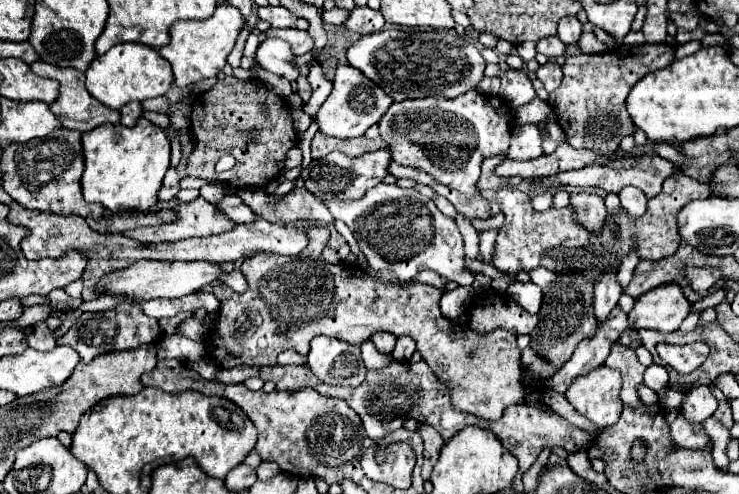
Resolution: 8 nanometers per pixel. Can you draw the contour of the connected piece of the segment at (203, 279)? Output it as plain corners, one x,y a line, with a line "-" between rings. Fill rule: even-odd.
140,259
126,269
114,271
104,277
98,289
110,295
128,295
132,299
178,299
188,293
196,293
206,285
212,285
220,279
224,271
218,263
212,261
174,261
174,263
160,263
154,259

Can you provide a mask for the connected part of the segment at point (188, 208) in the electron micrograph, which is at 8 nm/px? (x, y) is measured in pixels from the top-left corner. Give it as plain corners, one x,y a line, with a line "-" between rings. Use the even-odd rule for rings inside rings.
198,197
196,201
178,205
176,213
178,213
178,221
174,221
170,225
140,227
140,229
134,229
134,231
124,231
124,235
134,237
140,243
160,243
160,241
180,241
180,239
190,239
190,237
208,237
208,235
232,231
232,227
236,227
236,223
232,223
232,219
228,219
214,203
208,203
204,197

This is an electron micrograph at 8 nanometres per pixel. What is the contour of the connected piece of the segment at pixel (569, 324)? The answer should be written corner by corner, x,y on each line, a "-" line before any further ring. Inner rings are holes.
560,273
560,281
550,285
544,291
544,301
540,307
542,321
530,333
530,347
540,349
540,357
548,361
548,365
558,371
572,355
576,345
588,335
596,335
596,319
592,315
592,299
594,299
594,281
586,281
582,275
564,275

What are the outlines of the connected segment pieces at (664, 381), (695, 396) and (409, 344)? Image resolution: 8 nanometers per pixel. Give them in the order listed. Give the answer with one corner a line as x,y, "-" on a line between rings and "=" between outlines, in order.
652,363
650,367
646,367
644,371
644,385
650,387
652,391
660,391
664,387
668,387
668,371
664,365
656,365
=
700,385
690,389
690,393
686,393
684,401
682,401
682,409
688,421
696,421
702,423
706,421
718,407
716,397
712,395
712,385
=
398,337
398,343
396,343
392,355
394,355
396,361
400,361
400,363
408,363
414,351
416,351
416,343
414,343
410,337

